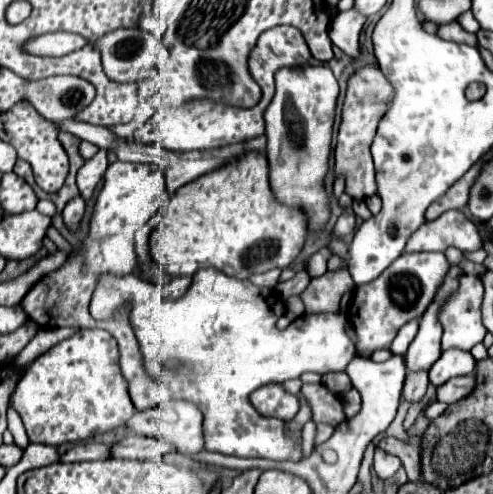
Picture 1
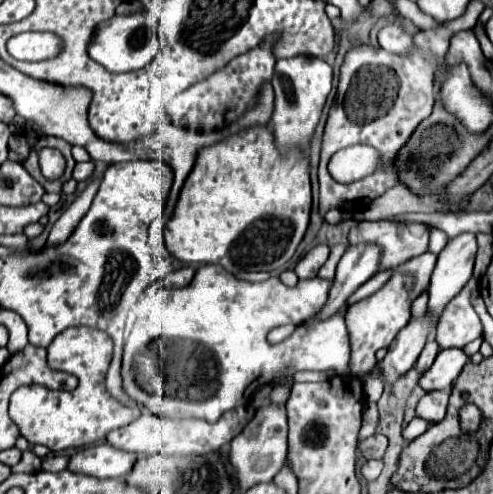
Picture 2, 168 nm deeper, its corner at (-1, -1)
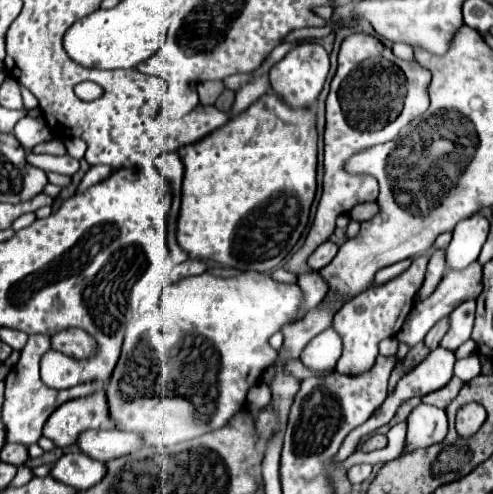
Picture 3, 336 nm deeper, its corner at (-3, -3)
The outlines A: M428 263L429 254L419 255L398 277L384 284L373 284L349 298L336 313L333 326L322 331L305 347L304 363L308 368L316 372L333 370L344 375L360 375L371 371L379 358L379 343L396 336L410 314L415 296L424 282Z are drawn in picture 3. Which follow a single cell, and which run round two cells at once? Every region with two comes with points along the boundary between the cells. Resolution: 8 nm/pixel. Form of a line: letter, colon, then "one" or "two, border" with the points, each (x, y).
A: two, border (333, 326), (342, 342), (341, 354), (335, 362), (334, 370)

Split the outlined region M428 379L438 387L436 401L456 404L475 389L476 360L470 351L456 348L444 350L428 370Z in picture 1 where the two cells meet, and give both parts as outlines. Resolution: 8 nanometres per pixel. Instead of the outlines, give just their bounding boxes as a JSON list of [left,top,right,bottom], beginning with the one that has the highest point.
[[428,348,476,387],[436,371,477,404]]

